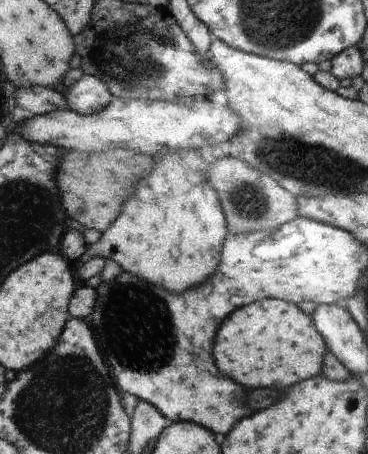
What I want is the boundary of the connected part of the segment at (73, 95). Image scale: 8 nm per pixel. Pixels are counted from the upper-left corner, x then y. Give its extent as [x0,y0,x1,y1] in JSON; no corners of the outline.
[65,73,113,115]

